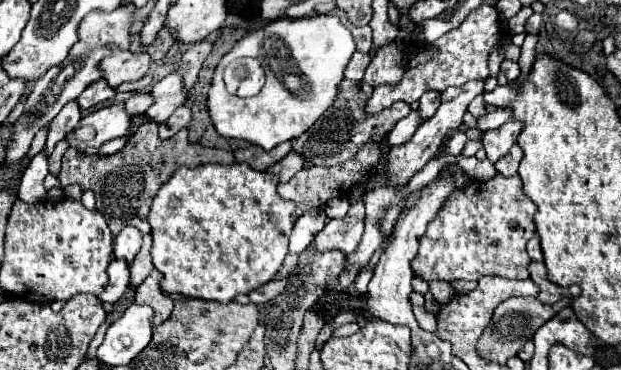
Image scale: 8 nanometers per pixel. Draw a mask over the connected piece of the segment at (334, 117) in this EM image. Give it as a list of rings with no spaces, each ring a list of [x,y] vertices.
[[[345,78],[339,84],[339,94],[335,104],[307,132],[303,132],[299,138],[293,140],[293,150],[299,156],[303,156],[307,164],[317,164],[317,166],[341,164],[345,160],[355,158],[357,150],[367,142],[381,143],[395,124],[411,112],[409,104],[396,102],[391,108],[378,114],[365,114],[363,108],[369,98],[371,98],[371,86],[367,82],[353,82]]]

